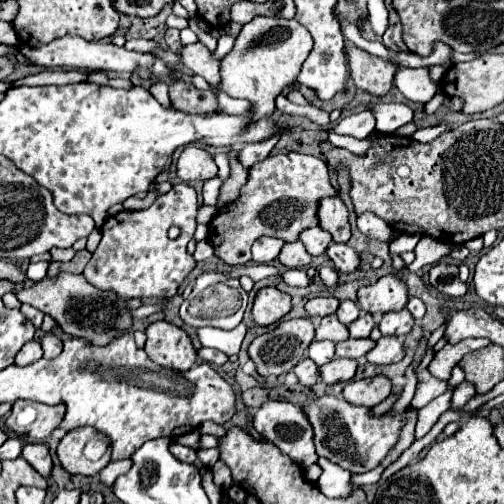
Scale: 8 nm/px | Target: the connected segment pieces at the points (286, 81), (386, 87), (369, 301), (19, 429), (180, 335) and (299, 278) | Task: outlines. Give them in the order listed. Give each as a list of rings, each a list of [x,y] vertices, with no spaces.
[[[254,17],[246,23],[236,37],[234,51],[222,59],[222,83],[224,89],[232,97],[242,97],[252,103],[252,117],[262,119],[272,115],[276,105],[274,99],[282,93],[284,87],[296,83],[296,75],[304,59],[312,51],[312,35],[304,25],[296,19],[284,17]]]
[[[346,45],[346,59],[350,67],[350,77],[358,89],[368,91],[376,97],[382,97],[392,89],[394,75],[398,71],[392,61],[370,55],[356,45]]]
[[[390,273],[380,277],[376,283],[358,289],[358,303],[368,313],[388,313],[400,311],[408,303],[408,287],[406,283]]]
[[[16,401],[6,427],[28,441],[44,441],[64,419],[64,405],[42,405],[34,401]]]
[[[156,321],[146,329],[146,337],[144,351],[154,363],[176,371],[188,371],[196,365],[196,347],[184,329]]]
[[[288,269],[282,275],[282,281],[288,283],[288,285],[296,285],[296,287],[306,287],[310,283],[310,279],[306,275],[306,269]]]

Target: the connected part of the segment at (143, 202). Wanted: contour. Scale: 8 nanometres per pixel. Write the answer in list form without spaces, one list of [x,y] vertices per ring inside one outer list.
[[[149,192],[143,199],[139,199],[136,196],[128,198],[123,203],[124,210],[142,210],[150,207],[158,196],[149,196]]]

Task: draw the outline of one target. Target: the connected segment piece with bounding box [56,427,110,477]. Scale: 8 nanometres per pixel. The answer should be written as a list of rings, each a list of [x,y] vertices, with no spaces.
[[[78,427],[74,431],[70,431],[68,435],[62,437],[62,441],[58,443],[58,449],[56,449],[56,455],[62,463],[62,467],[72,473],[72,475],[96,475],[100,473],[108,461],[110,461],[110,449],[106,449],[106,453],[102,455],[102,459],[98,461],[88,461],[84,455],[82,455],[82,449],[84,445],[90,441],[90,439],[100,439],[100,431],[96,431],[94,427]]]

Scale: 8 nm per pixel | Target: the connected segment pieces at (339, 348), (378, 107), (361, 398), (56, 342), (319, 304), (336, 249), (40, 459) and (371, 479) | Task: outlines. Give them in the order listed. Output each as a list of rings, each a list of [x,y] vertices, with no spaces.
[[[366,337],[366,339],[346,339],[342,343],[336,343],[336,357],[358,359],[358,357],[366,355],[374,345],[376,345],[376,341],[372,341],[370,337]]]
[[[374,101],[368,107],[374,117],[376,117],[376,131],[380,133],[394,133],[402,125],[412,121],[412,109],[402,103],[384,103],[384,101]]]
[[[384,375],[360,379],[360,381],[348,381],[344,385],[344,399],[354,405],[364,405],[364,407],[374,407],[382,403],[388,395],[392,393],[392,383]]]
[[[46,333],[42,339],[42,349],[44,349],[44,357],[52,359],[52,357],[58,357],[62,353],[62,339],[58,339],[54,333]]]
[[[314,297],[306,303],[306,311],[310,317],[326,317],[326,315],[332,315],[336,313],[340,301],[336,297]]]
[[[328,245],[328,251],[326,251],[326,255],[334,261],[334,267],[336,267],[336,271],[340,271],[340,273],[350,273],[350,271],[354,271],[356,267],[358,267],[358,263],[360,263],[360,259],[358,259],[358,253],[352,249],[352,247],[348,247],[348,245]]]
[[[26,443],[26,445],[24,445],[24,451],[22,451],[22,457],[24,457],[42,477],[48,477],[48,475],[50,475],[50,471],[52,471],[52,459],[50,459],[50,453],[48,453],[46,443]]]
[[[378,466],[363,474],[352,474],[352,481],[359,486],[375,484],[379,481],[384,470],[384,467]]]

